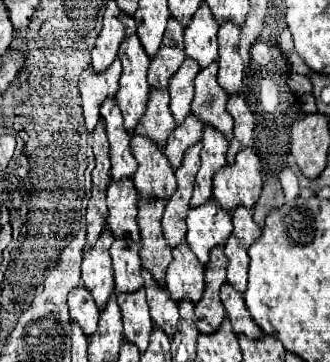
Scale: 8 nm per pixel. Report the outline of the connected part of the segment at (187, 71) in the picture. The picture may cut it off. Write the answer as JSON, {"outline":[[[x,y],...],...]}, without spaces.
{"outline":[[[185,59],[179,71],[171,77],[169,83],[169,95],[171,95],[171,115],[175,119],[175,125],[181,125],[185,117],[191,113],[191,101],[193,101],[193,79],[199,73],[199,65],[193,59]]]}

